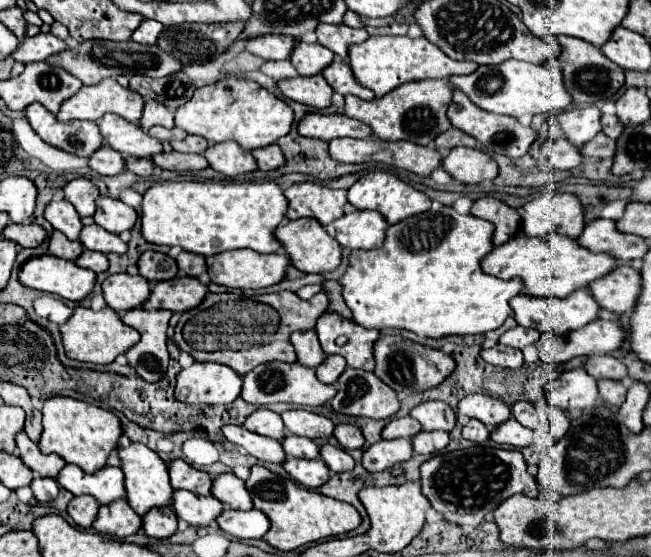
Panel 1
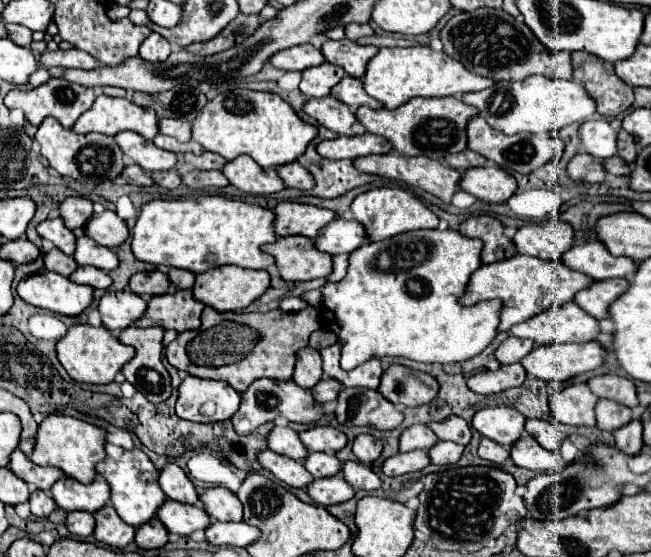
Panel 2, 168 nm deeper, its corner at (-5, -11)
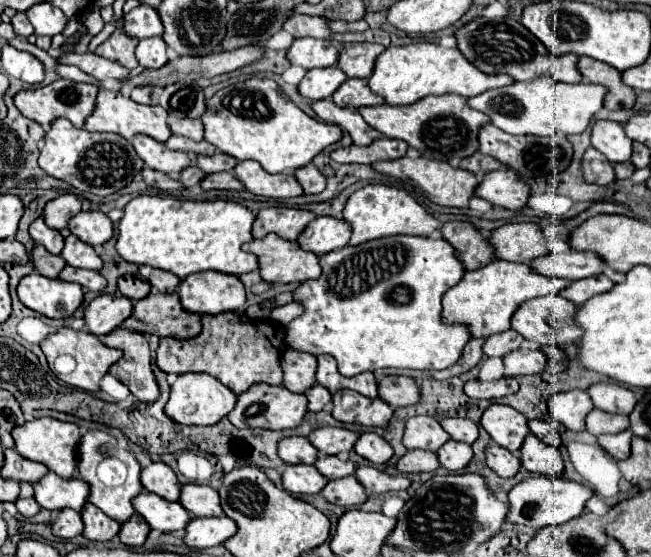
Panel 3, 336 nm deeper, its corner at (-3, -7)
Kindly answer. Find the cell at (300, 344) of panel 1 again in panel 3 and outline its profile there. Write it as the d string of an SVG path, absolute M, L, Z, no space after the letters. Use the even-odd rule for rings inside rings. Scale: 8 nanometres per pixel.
M286 349L282 353L284 387L294 393L304 393L316 385L316 357L304 351Z

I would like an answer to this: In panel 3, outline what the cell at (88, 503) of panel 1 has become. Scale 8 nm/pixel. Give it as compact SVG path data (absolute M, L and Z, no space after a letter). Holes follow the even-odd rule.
M62 509L58 519L52 523L52 531L60 539L72 539L80 535L82 529L84 529L84 523L80 519L80 513L76 513L74 509Z

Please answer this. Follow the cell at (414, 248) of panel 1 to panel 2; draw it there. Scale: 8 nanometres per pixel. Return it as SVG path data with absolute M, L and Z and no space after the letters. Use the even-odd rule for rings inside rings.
M422 229L422 231L408 231L408 233L400 233L394 235L390 239L378 241L378 243L366 243L362 247L358 247L356 251L352 251L350 255L350 265L348 265L348 273L342 281L338 283L328 283L322 287L322 307L332 311L335 319L334 324L326 323L326 329L332 331L338 337L338 343L342 347L342 361L340 367L344 371L352 371L354 367L370 361L372 357L406 357L412 361L422 361L422 363L458 363L458 361L466 361L472 359L474 355L482 353L484 347L496 337L498 333L498 315L500 315L500 303L498 301L482 301L474 307L462 307L458 303L458 299L462 297L470 275L480 267L480 251L482 251L482 243L478 243L478 239L468 239L462 237L458 231L440 231L440 229Z

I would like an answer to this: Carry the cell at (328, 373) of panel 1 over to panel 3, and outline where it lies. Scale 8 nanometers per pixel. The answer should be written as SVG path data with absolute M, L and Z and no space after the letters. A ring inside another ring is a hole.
M314 385L304 395L308 397L308 409L310 411L322 411L330 403L330 399L332 399L330 391L326 387L320 387L320 385Z

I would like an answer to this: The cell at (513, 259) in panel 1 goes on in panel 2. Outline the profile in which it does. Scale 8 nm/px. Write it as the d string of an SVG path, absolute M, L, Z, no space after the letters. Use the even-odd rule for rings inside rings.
M514 255L510 259L492 263L492 265L482 265L468 281L468 287L464 295L458 299L462 305L476 305L480 301L488 299L500 299L502 309L500 309L500 325L498 331L510 331L512 325L522 323L536 313L542 313L550 309L556 303L566 303L572 301L574 295L582 289L586 289L590 283L594 283L588 275L570 271L568 267L556 263L556 261L544 261L544 259L532 259L528 255Z

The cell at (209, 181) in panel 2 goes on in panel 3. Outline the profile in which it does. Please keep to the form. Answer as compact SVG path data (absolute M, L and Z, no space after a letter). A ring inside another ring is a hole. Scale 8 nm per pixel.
M216 173L216 175L206 175L202 181L200 181L200 187L204 191L208 189L244 189L244 185L232 175L232 173Z

